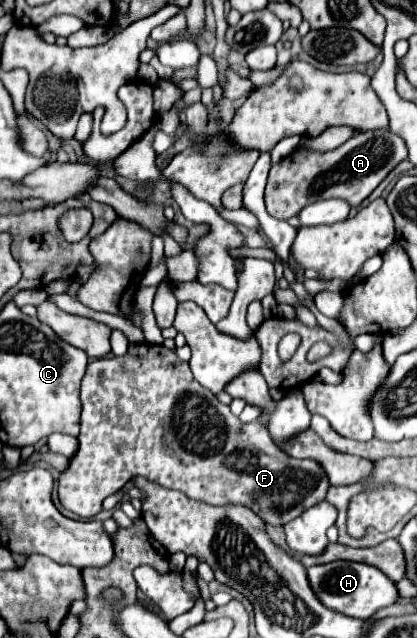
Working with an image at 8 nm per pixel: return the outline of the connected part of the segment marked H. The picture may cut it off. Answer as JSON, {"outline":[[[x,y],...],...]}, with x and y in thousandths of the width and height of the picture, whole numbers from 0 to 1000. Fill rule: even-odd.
{"outline":[[[799,879],[779,886],[751,886],[736,892],[741,917],[751,920],[760,939],[779,945],[794,958],[818,964],[837,964],[851,970],[885,970],[904,955],[942,948],[957,936],[938,908],[928,908],[904,889],[875,882],[842,882],[842,879]]]}

